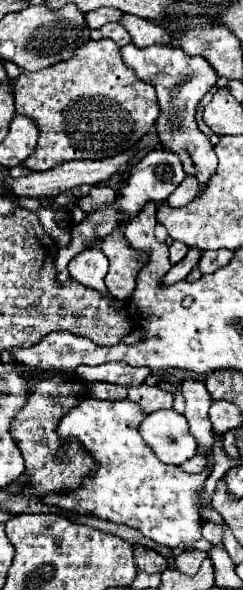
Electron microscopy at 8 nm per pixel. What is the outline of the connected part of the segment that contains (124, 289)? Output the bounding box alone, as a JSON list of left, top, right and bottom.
[93,231,147,301]

